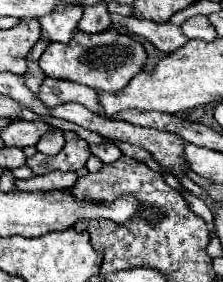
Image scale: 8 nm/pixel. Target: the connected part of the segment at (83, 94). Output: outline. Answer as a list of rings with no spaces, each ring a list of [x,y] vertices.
[[[45,77],[41,87],[39,87],[39,99],[47,107],[55,107],[55,105],[69,103],[69,101],[71,103],[81,103],[83,107],[89,107],[89,111],[101,115],[101,103],[99,103],[97,91],[93,91],[93,89],[81,85],[81,83]]]

